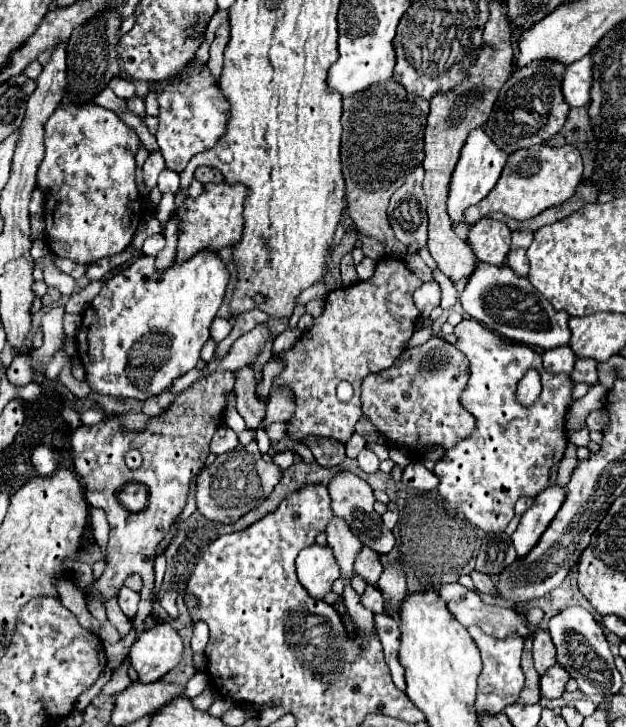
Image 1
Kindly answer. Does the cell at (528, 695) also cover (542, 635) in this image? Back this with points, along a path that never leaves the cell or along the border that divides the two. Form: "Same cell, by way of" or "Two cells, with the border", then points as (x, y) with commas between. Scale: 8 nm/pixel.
Two cells, with the border (532, 638), (532, 656), (534, 659), (534, 666), (537, 670), (537, 673), (539, 673), (540, 676)

